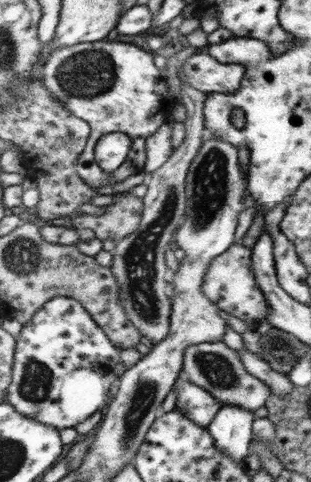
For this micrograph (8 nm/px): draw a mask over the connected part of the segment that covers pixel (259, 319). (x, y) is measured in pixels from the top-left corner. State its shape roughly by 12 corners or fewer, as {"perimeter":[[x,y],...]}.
{"perimeter":[[232,244],[210,265],[202,292],[251,327],[268,305],[251,249]]}

